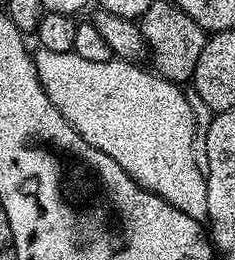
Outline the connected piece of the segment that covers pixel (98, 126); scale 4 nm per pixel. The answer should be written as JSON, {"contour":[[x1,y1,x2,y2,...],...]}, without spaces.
{"contour":[[36,49,33,54,37,76,41,80,41,88,45,88,45,96,53,100,57,112,65,116,65,120,93,148,105,152,138,186,152,190,167,203,173,204,186,215,202,221,208,214,207,179,202,167,197,164,197,150,193,148,195,136,195,114,188,98,180,91,176,83,172,83,150,69,142,70,139,64,131,60,111,57,109,60,84,60,74,50,69,52,49,52]]}

